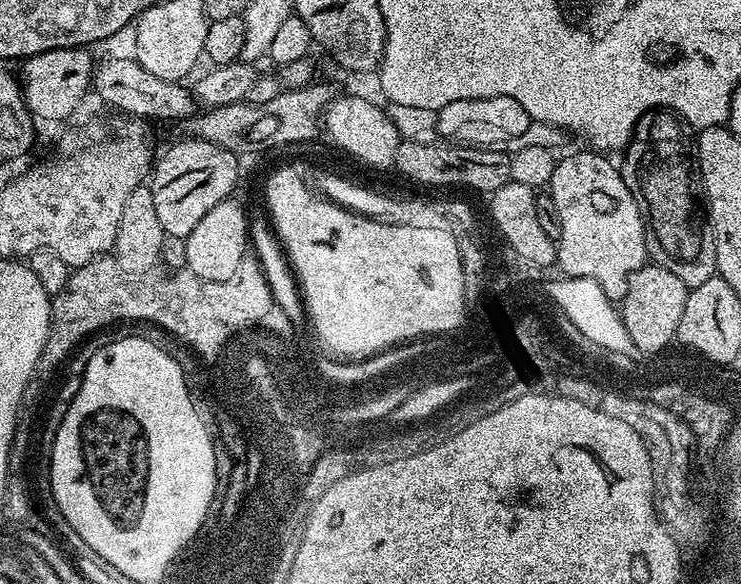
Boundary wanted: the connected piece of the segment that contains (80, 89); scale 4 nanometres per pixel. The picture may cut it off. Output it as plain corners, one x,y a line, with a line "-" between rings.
87,47
52,49
23,61
24,105
37,121
64,120
92,88
94,59

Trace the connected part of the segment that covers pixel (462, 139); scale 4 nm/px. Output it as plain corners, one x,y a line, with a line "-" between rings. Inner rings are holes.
509,95
493,98
462,99
440,108
435,133
439,139
462,148
503,151
502,141
523,139
532,121
520,102

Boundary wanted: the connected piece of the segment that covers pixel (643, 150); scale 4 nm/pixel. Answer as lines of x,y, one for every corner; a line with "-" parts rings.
648,112
632,131
628,147
622,152
624,161
619,161
618,167
644,219
647,259
670,270
670,274
694,289
717,275
716,243
708,223
698,160
684,131
685,125
673,113

